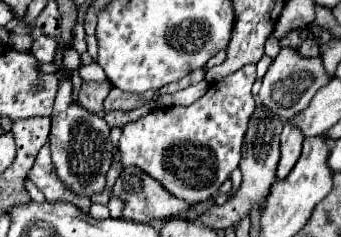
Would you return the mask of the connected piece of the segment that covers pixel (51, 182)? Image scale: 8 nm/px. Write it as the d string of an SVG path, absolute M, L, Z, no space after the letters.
M47 144L37 154L35 168L31 168L31 172L29 172L29 180L45 194L45 198L49 202L73 202L73 206L77 206L81 212L89 214L91 200L73 196L73 192L69 192L65 186L61 186L61 180L57 178L55 168L51 164L51 156L49 156L49 146Z

